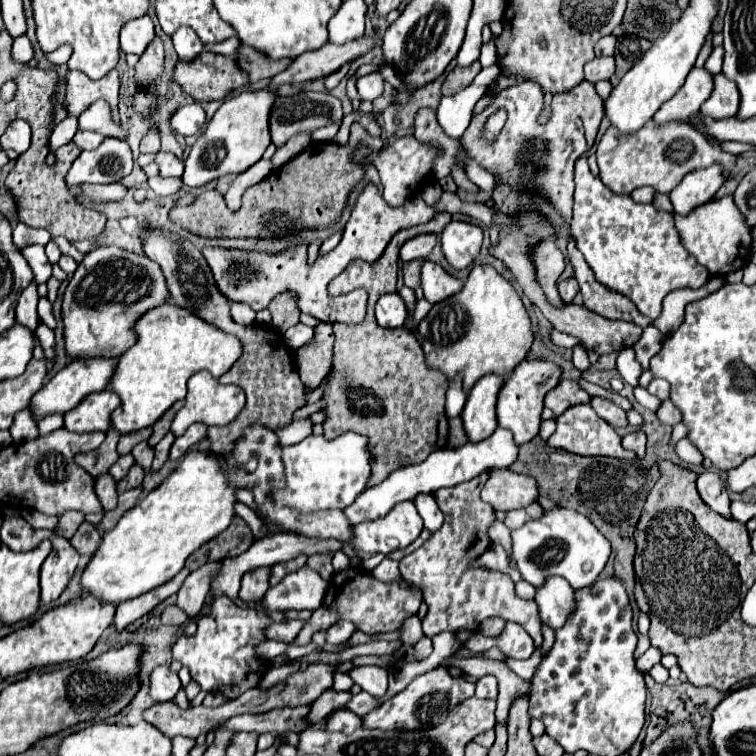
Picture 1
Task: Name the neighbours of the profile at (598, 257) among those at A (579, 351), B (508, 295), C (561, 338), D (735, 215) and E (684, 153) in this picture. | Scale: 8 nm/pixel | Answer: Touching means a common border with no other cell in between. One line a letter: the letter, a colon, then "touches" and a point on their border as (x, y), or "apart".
A: apart
B: apart
C: apart
D: touches (687, 250)
E: touches (611, 188)

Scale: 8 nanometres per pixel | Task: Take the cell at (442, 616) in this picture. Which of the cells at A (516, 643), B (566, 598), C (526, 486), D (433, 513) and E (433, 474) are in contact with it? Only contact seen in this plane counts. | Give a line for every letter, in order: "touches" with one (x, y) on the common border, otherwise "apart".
A: touches (525, 629)
B: touches (538, 610)
C: touches (482, 498)
D: touches (440, 510)
E: touches (458, 484)

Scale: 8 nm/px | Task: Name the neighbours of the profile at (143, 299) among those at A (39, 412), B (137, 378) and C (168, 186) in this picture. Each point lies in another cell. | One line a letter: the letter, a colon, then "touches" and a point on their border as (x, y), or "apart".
A: touches (93, 357)
B: touches (134, 322)
C: apart

